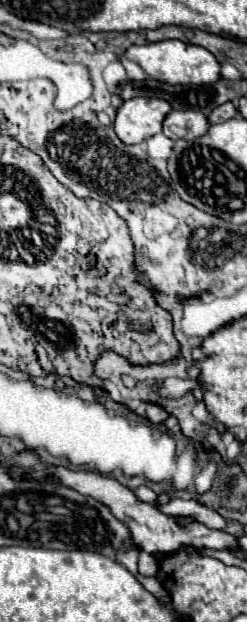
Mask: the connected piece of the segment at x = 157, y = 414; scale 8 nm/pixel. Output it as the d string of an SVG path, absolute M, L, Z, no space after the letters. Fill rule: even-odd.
M140 403L140 407L136 409L136 413L138 413L140 417L146 417L146 419L148 419L150 423L154 423L154 425L164 423L164 421L168 419L168 413L166 413L162 407L152 405L152 403Z

